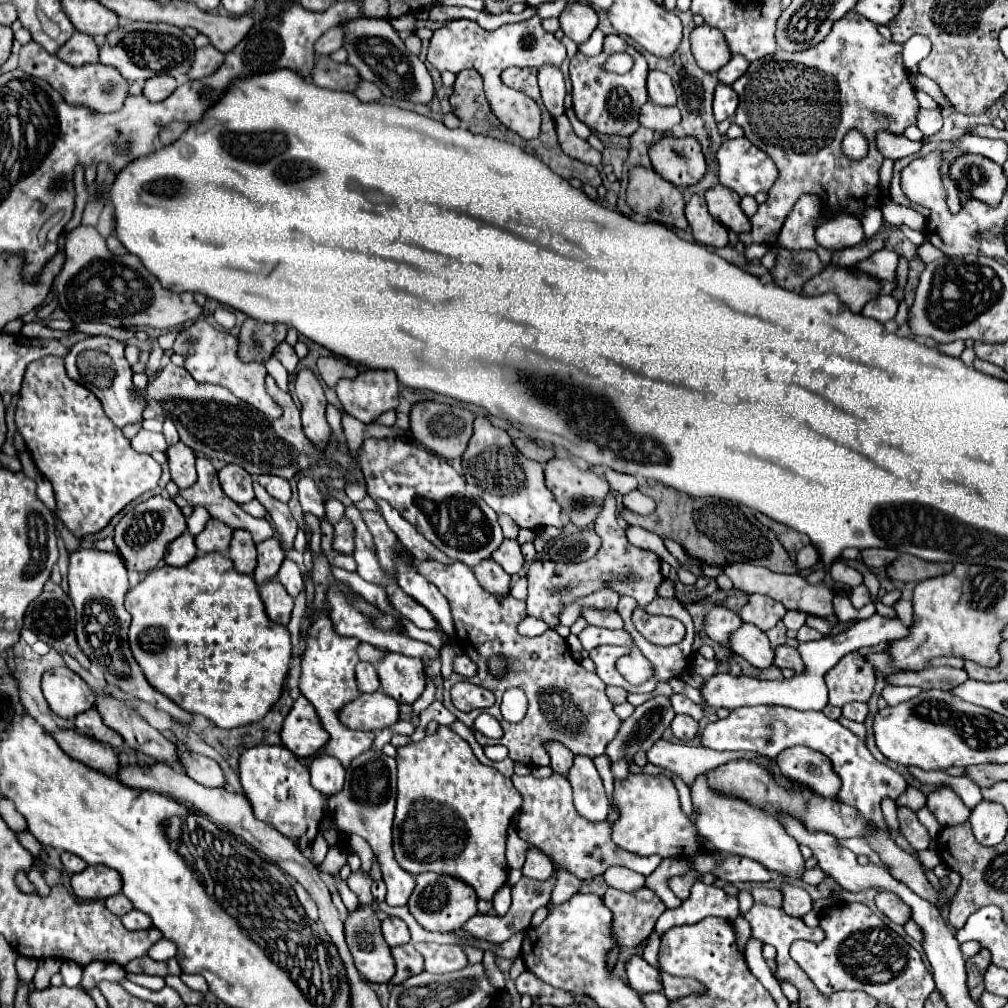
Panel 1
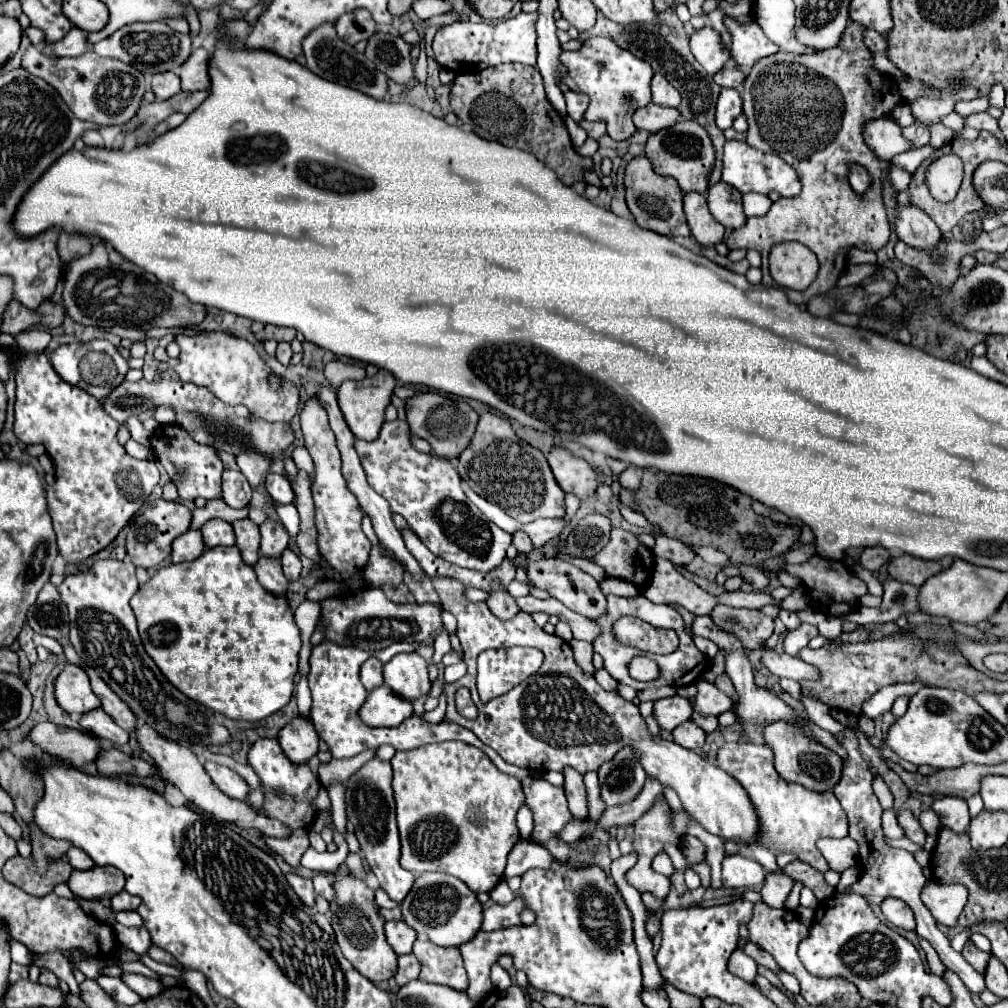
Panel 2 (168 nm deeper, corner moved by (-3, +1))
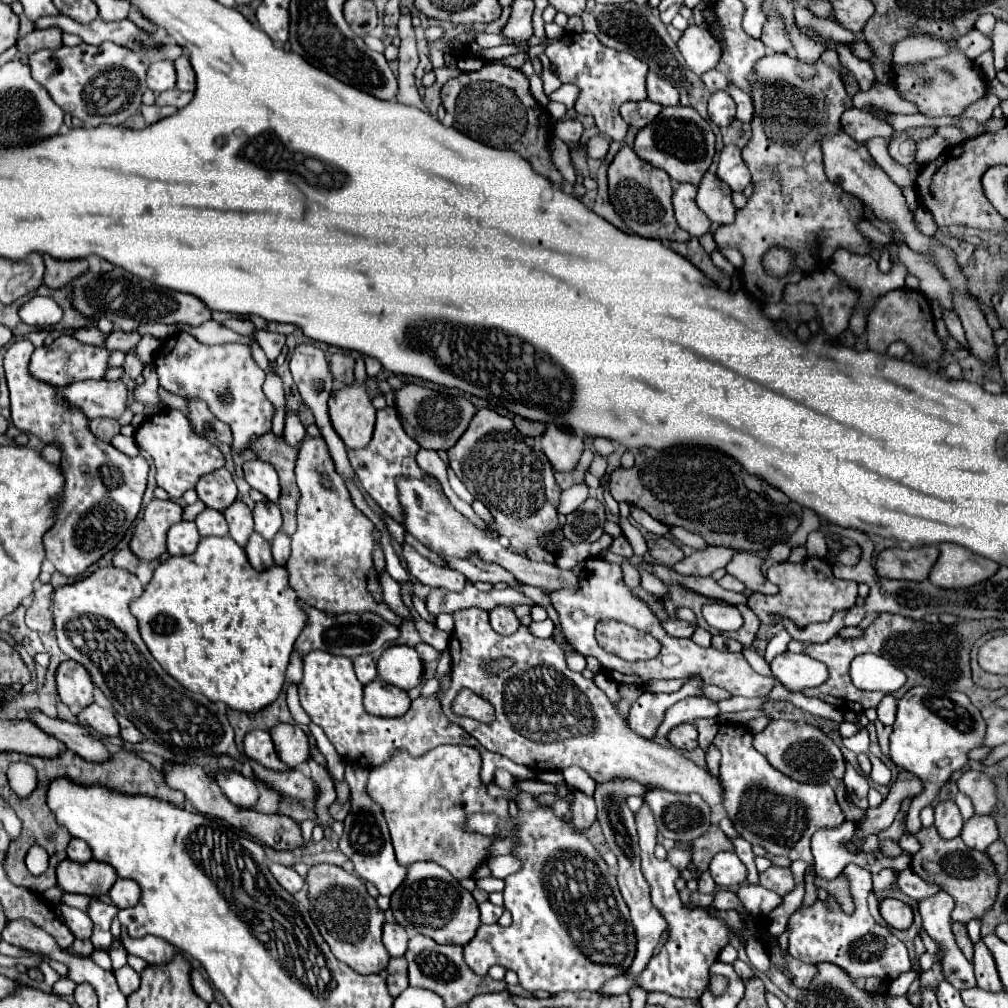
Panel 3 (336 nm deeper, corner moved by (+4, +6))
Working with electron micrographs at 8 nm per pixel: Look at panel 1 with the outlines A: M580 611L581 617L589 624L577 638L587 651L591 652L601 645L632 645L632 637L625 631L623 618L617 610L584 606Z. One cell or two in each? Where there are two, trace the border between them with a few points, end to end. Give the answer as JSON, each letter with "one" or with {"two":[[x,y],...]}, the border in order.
{"A":{"two":[[588,625],[610,629],[623,628]]}}

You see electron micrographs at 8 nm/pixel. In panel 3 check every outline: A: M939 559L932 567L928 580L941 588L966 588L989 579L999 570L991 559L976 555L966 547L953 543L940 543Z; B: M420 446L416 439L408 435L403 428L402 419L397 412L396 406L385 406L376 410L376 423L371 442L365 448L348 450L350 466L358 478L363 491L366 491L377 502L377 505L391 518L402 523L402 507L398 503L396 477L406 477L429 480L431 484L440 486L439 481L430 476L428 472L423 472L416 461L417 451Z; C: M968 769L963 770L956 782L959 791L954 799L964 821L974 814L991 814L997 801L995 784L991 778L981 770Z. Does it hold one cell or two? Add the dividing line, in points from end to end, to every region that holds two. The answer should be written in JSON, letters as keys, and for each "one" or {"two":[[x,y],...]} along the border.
{"A":"one","B":"one","C":{"two":[[958,792],[971,803],[974,813]]}}

